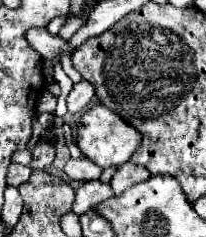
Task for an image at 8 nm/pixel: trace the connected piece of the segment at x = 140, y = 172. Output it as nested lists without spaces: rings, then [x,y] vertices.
[[[125,162],[123,166],[117,168],[117,172],[111,178],[111,188],[115,194],[121,194],[123,190],[127,190],[133,184],[145,182],[149,178],[149,172],[143,166],[137,166],[133,162]]]

